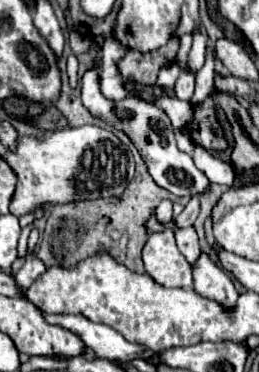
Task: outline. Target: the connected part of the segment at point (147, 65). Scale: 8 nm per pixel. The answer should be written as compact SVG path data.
M170 37L166 45L162 45L156 51L150 53L140 53L140 51L128 51L120 63L118 69L120 73L128 79L134 79L138 83L144 85L154 85L156 83L156 75L160 71L160 67L172 65L176 63L176 53L180 49L180 41L178 37Z

